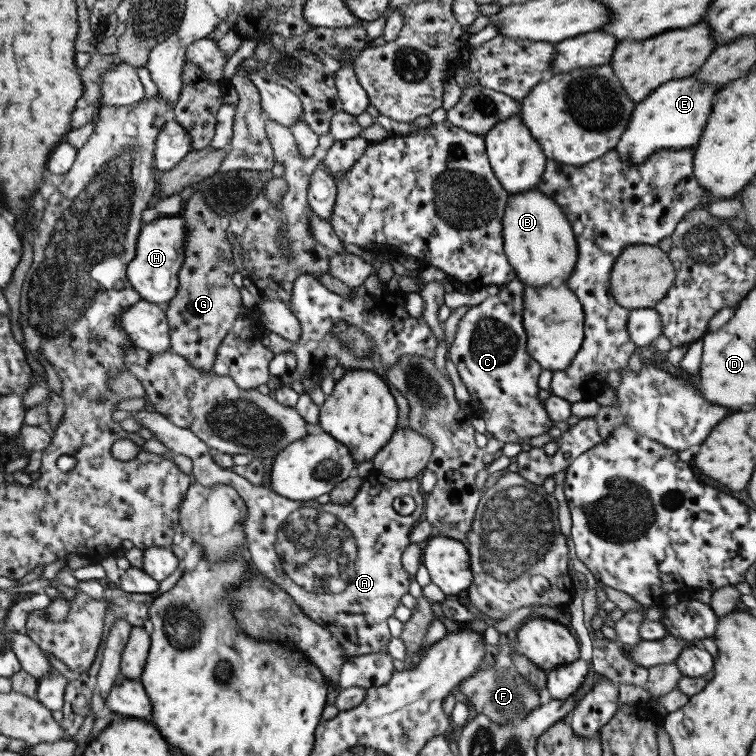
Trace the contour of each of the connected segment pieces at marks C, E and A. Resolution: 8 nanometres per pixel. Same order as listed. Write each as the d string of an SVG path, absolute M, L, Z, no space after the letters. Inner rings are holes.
M514 278L495 295L489 295L477 305L470 306L459 318L455 334L449 344L449 360L455 366L459 378L469 393L468 413L471 417L484 420L486 431L501 444L527 443L529 438L546 433L553 420L547 416L542 400L537 399L537 377L542 368L526 351L526 336L521 321L522 290L524 283Z
M694 74L681 80L663 82L643 98L643 101L634 104L626 129L614 146L616 154L622 161L636 165L646 161L648 156L656 150L679 150L694 146L711 113L714 94L720 87L699 84Z
M141 409L133 411L132 417L140 422L140 426L153 432L154 438L159 440L167 450L190 458L192 460L190 475L201 486L211 488L219 483L235 489L246 508L243 535L247 542L247 559L267 581L271 581L277 589L287 593L305 616L332 634L333 638L337 639L338 645L343 648L347 658L386 652L390 636L385 620L393 614L393 609L399 604L401 596L408 594L409 582L413 580L412 575L402 568L400 557L403 550L411 544L407 534L423 514L424 502L419 493L420 484L415 477L395 480L370 470L362 477L361 486L355 496L343 505L329 502L320 504L315 499L292 501L275 494L275 491L266 484L253 486L230 469L217 466L209 455L208 446L202 440L199 440L190 430L171 424L163 418L162 414ZM403 494L411 496L415 503L413 512L405 516L399 515L391 507L393 498Z

